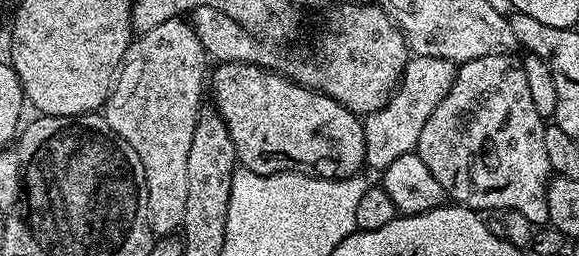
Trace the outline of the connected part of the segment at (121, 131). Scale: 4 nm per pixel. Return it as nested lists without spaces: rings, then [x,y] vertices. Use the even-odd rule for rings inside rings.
[[[182,17],[169,19],[132,41],[105,103],[109,128],[141,156],[141,168],[145,168],[147,215],[151,232],[156,236],[174,235],[183,225],[189,144],[193,144],[193,128],[205,102],[208,74],[208,56],[190,21]]]

